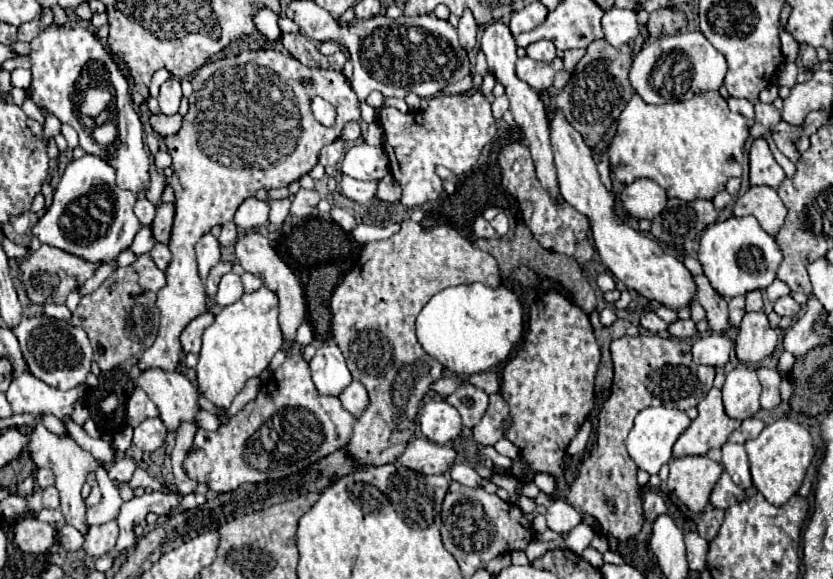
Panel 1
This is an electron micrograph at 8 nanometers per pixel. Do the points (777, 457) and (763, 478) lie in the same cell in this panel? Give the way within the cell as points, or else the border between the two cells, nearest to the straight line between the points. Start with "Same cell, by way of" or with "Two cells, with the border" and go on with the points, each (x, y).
Same cell, by way of (774, 468)

